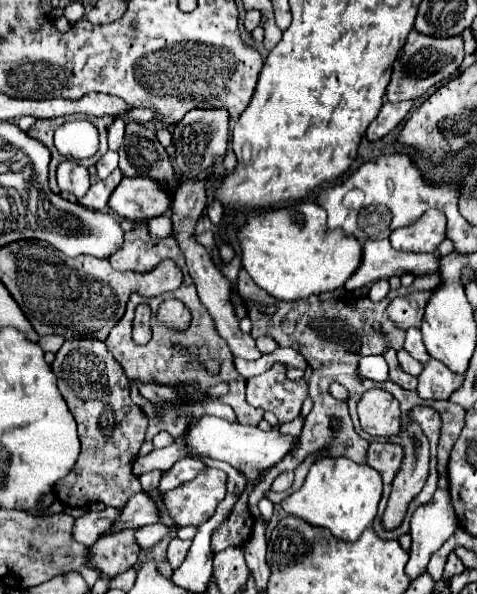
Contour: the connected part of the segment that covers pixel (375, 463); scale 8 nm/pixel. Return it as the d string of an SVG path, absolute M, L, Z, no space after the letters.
M374 442L368 448L368 466L376 468L382 474L384 480L384 496L386 496L386 486L394 480L402 466L402 446L392 444L392 442Z

